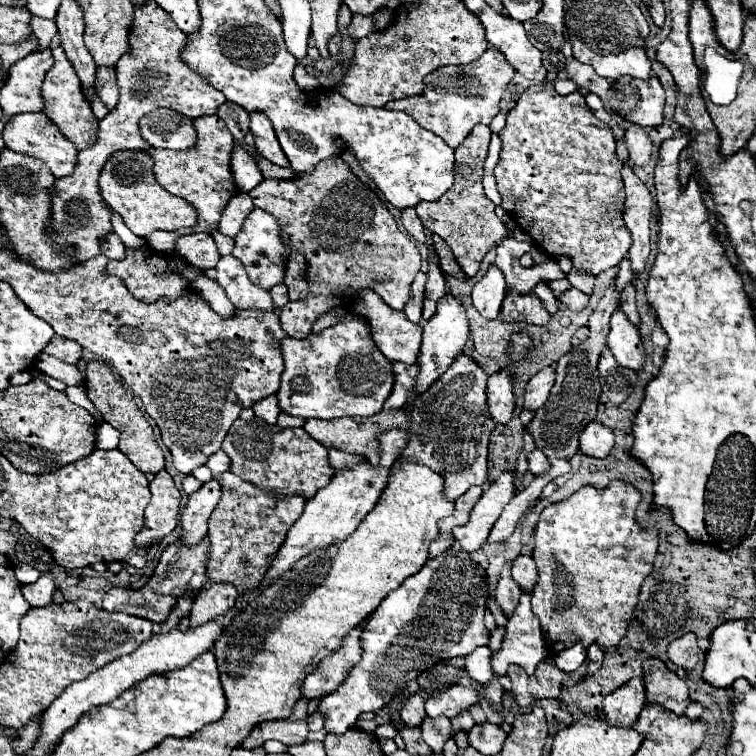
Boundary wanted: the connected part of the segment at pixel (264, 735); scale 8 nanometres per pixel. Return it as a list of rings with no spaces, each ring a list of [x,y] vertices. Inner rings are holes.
[[[300,698],[296,702],[296,708],[290,718],[274,720],[274,722],[262,722],[246,736],[246,742],[242,742],[244,748],[258,748],[266,740],[278,740],[286,746],[292,744],[304,744],[308,740],[308,698]]]

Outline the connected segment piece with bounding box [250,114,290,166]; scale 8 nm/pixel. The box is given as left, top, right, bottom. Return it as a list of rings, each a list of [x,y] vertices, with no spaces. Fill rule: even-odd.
[[[250,114],[250,132],[256,142],[256,150],[260,156],[270,160],[276,166],[290,166],[284,150],[280,148],[280,142],[274,134],[274,128],[270,120],[264,114]]]

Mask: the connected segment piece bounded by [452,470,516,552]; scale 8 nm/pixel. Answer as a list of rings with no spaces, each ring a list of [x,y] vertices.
[[[504,470],[500,478],[490,484],[488,492],[484,492],[478,504],[472,508],[470,520],[464,526],[452,530],[454,538],[462,544],[464,550],[468,552],[478,550],[486,542],[488,532],[498,520],[504,504],[510,502],[510,498],[516,494],[514,480],[516,480],[514,470]]]

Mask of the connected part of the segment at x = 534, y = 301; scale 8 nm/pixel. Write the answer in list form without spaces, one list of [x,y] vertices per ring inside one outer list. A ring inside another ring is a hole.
[[[506,294],[502,304],[504,320],[526,320],[534,324],[546,324],[550,320],[542,300],[536,294]]]

